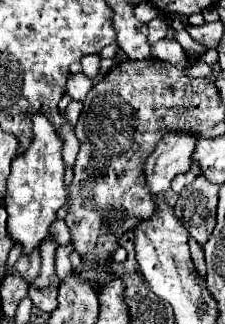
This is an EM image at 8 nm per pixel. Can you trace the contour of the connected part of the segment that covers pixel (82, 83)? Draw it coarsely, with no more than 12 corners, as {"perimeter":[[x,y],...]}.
{"perimeter":[[83,73],[71,74],[66,93],[73,100],[84,101],[91,89]]}

